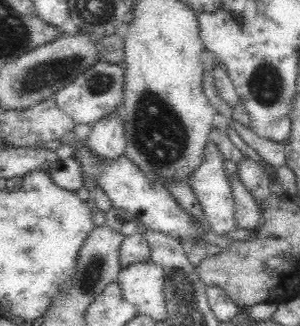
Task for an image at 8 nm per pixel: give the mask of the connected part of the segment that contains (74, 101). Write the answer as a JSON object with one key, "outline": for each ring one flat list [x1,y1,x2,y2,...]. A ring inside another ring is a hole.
{"outline":[[98,60,89,70,67,83,54,94,56,105,72,118,75,125,94,125,101,119,114,115,122,106,125,67,119,63]]}

